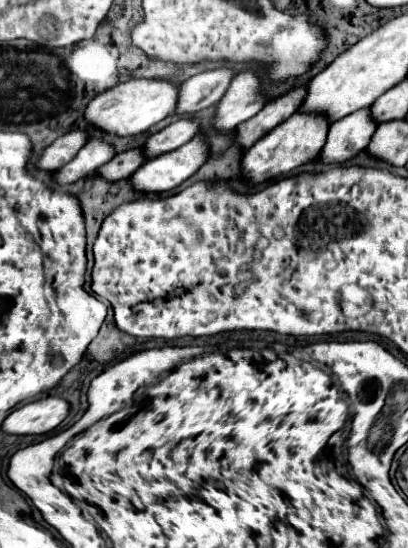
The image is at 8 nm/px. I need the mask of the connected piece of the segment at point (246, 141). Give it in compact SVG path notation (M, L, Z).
M296 87L288 95L266 103L260 113L256 113L252 119L238 125L238 129L236 129L238 145L242 149L250 149L258 139L262 139L266 133L270 133L286 117L294 115L296 109L300 107L304 95L306 95L306 87Z

